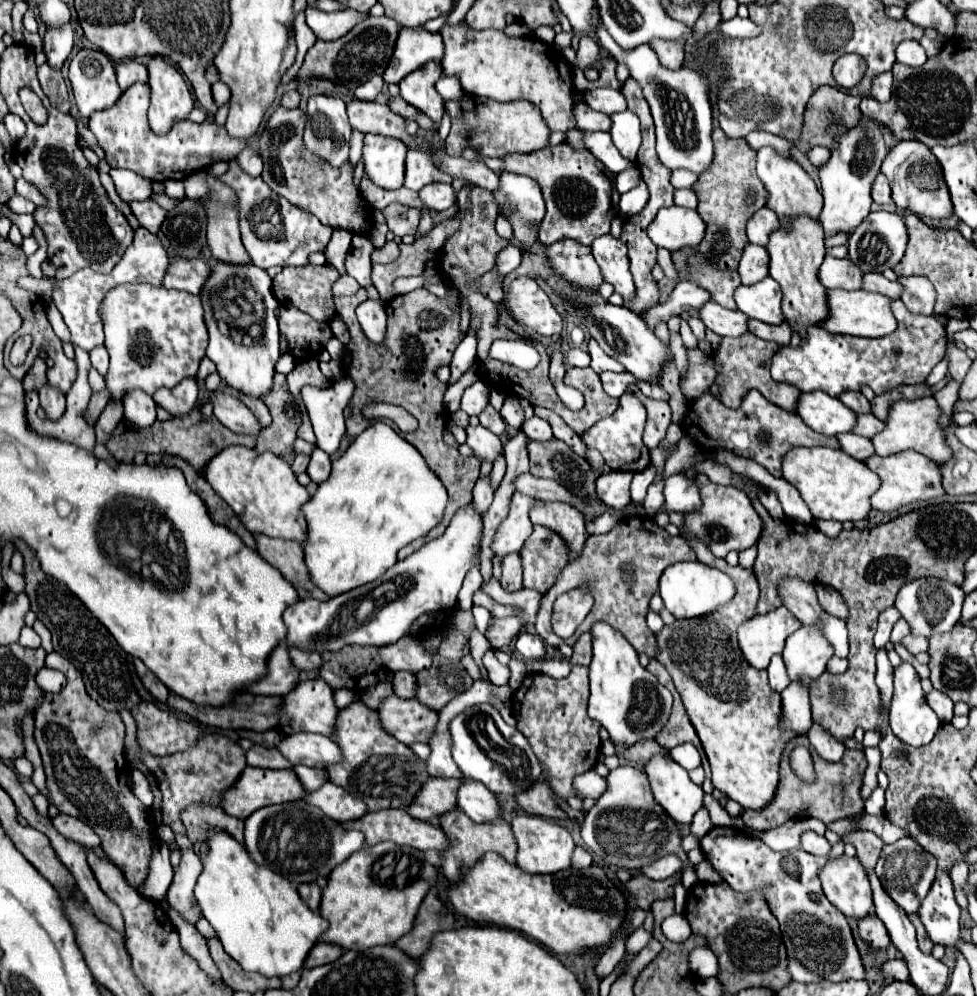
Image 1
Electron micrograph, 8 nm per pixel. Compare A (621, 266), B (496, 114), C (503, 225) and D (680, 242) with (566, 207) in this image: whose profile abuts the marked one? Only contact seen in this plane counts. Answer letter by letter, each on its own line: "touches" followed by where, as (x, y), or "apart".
A: touches (598, 237)
B: touches (523, 152)
C: apart
D: apart

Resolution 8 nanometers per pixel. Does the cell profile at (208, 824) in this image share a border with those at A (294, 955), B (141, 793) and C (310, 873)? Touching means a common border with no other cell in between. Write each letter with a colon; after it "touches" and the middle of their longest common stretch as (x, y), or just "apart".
A: touches (227, 833)
B: apart
C: touches (243, 832)

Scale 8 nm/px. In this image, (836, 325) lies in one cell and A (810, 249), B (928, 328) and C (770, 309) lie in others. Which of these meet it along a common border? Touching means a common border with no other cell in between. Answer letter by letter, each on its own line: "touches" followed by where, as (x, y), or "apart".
A: touches (827, 308)
B: touches (865, 336)
C: apart

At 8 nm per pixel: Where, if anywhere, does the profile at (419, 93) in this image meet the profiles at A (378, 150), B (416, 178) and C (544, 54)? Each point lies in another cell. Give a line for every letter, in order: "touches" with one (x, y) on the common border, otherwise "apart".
A: apart
B: apart
C: touches (441, 67)

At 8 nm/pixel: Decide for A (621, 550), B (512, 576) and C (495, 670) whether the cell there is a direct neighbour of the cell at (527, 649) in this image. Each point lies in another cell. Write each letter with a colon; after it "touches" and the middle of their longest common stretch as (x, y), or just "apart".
A: touches (540, 637)
B: apart
C: apart

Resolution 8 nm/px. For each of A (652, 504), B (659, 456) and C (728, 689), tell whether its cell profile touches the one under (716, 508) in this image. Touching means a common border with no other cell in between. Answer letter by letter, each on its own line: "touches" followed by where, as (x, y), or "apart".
A: apart
B: apart
C: touches (706, 546)

